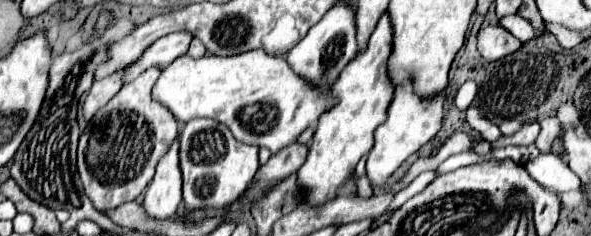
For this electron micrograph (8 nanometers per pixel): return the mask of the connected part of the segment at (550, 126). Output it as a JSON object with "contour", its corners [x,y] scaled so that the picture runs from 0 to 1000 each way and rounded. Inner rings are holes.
{"contour":[[[942,492],[919,500],[912,525],[915,525],[915,568],[912,568],[912,585],[909,585],[909,627],[912,627],[915,644],[929,644],[932,619],[936,619],[936,602],[949,576],[953,534],[949,534],[949,517],[946,517]]]}

